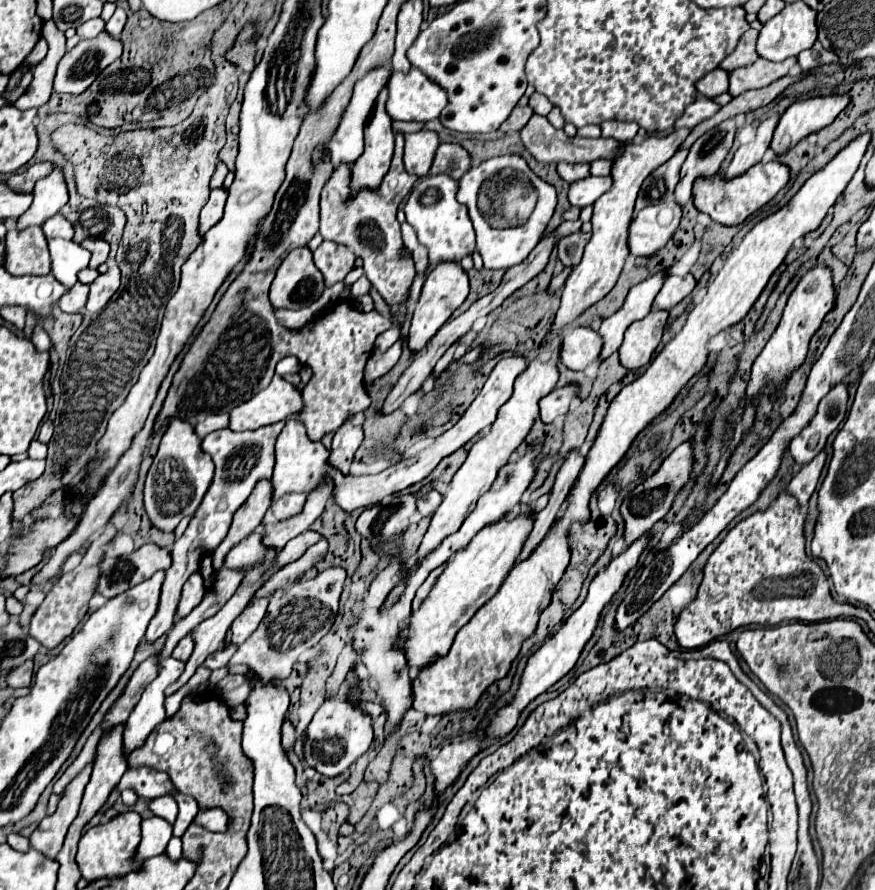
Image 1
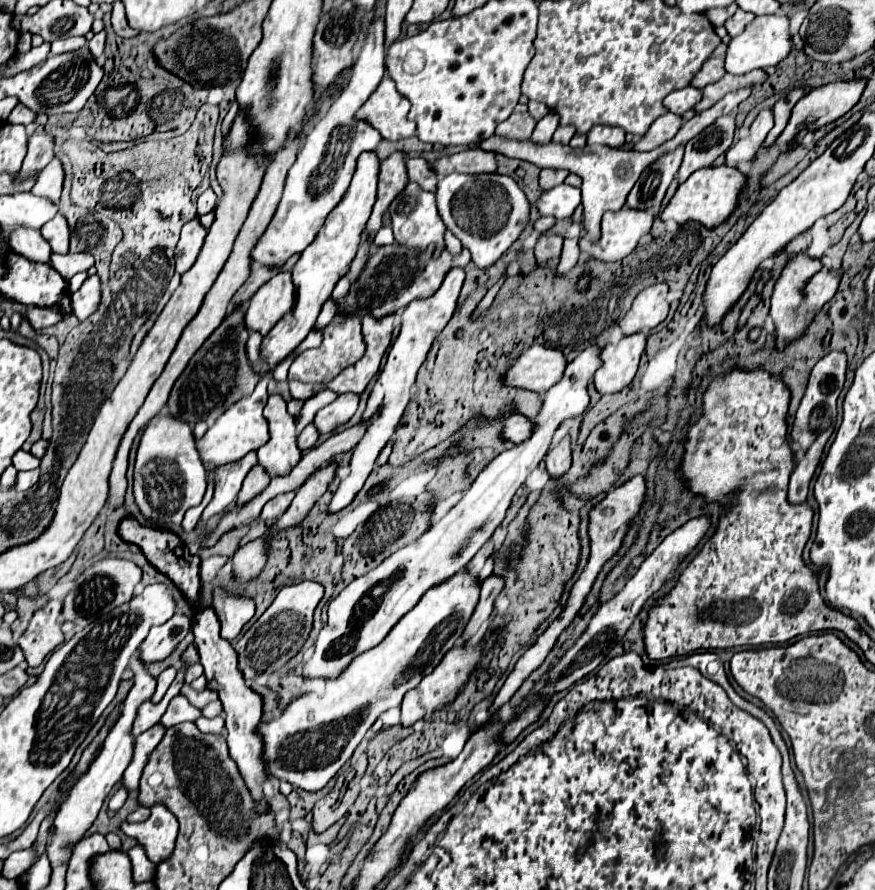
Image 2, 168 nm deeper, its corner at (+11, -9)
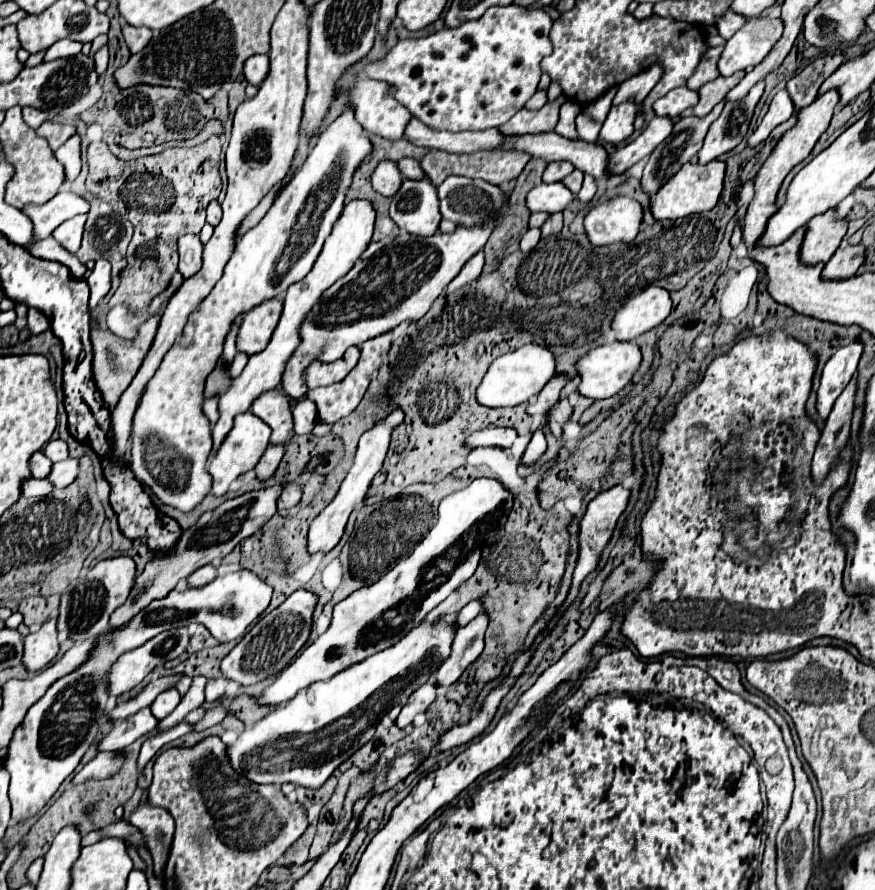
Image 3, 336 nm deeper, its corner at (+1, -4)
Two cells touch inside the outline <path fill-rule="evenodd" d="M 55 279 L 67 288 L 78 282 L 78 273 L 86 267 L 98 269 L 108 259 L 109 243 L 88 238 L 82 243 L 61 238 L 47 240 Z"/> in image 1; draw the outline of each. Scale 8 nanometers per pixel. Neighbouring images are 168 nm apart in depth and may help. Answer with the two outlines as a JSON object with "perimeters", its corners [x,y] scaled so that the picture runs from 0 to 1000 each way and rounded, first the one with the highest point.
{"perimeters":[[[[59,267],[54,270],[63,313],[77,324],[89,317],[89,307],[102,300],[104,285],[83,270]]],[[[101,267],[94,271],[91,275],[94,275],[96,280],[99,280],[104,285],[102,294],[102,300],[104,302],[112,302],[114,298],[122,293],[126,275],[125,273],[121,273],[121,271],[112,267]]]]}

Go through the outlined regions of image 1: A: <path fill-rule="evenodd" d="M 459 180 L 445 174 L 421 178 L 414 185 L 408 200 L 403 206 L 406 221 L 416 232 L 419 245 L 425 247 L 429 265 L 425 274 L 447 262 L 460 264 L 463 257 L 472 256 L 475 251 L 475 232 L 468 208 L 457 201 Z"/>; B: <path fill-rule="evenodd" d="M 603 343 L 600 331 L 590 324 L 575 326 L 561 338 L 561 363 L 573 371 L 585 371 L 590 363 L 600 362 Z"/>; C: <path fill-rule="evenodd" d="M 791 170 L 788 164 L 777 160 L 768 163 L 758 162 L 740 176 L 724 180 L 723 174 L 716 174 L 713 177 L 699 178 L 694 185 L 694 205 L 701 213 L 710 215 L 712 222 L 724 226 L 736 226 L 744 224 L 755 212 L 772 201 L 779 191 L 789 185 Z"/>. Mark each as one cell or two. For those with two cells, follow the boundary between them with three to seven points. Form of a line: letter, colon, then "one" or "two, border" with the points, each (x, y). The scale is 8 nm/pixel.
A: one
B: one
C: one

